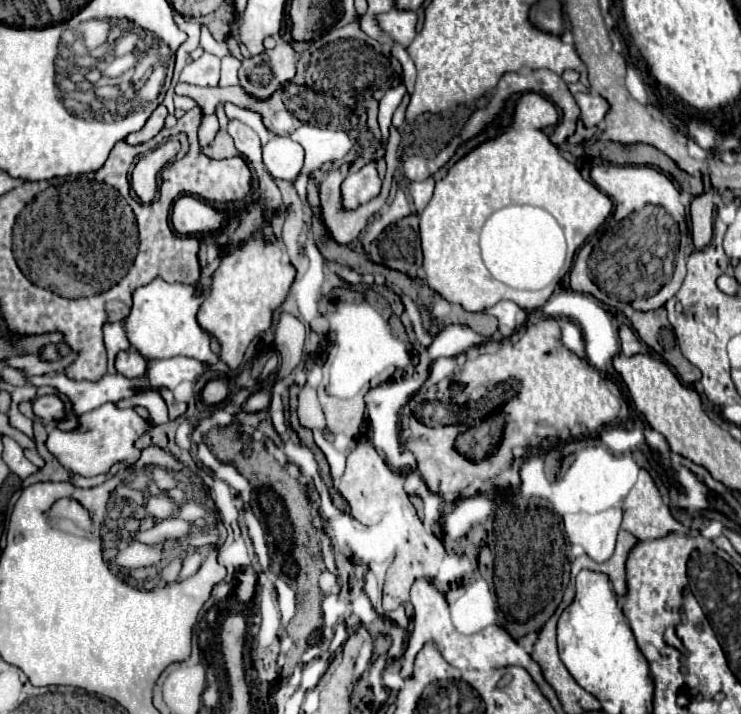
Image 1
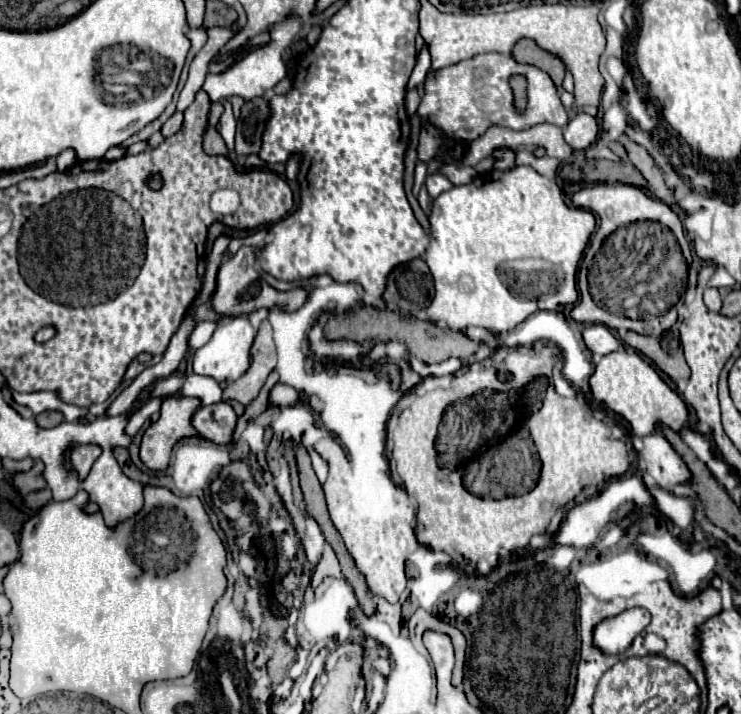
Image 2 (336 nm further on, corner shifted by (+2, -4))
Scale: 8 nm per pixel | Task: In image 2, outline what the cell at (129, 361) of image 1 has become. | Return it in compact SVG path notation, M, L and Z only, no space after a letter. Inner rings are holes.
M171 397L161 405L161 419L157 419L143 435L141 461L151 471L165 471L177 441L185 437L201 437L191 425L191 417L201 409L197 397Z

